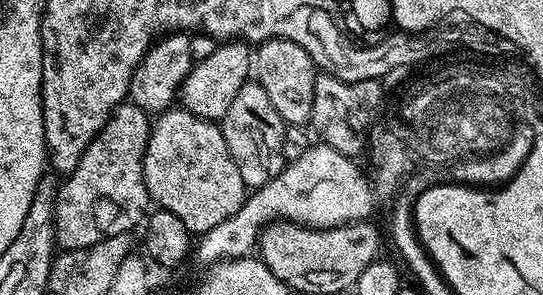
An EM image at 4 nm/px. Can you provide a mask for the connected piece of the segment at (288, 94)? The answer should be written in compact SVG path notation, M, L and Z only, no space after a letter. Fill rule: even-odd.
M267 39L254 51L254 79L266 89L266 95L278 109L285 125L303 127L312 118L318 68L310 53L289 39Z

